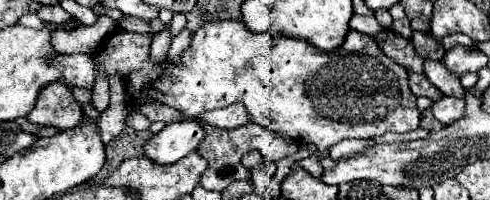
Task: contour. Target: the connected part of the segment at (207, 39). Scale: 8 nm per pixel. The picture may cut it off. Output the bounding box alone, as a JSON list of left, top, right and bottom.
[96,21,420,155]

